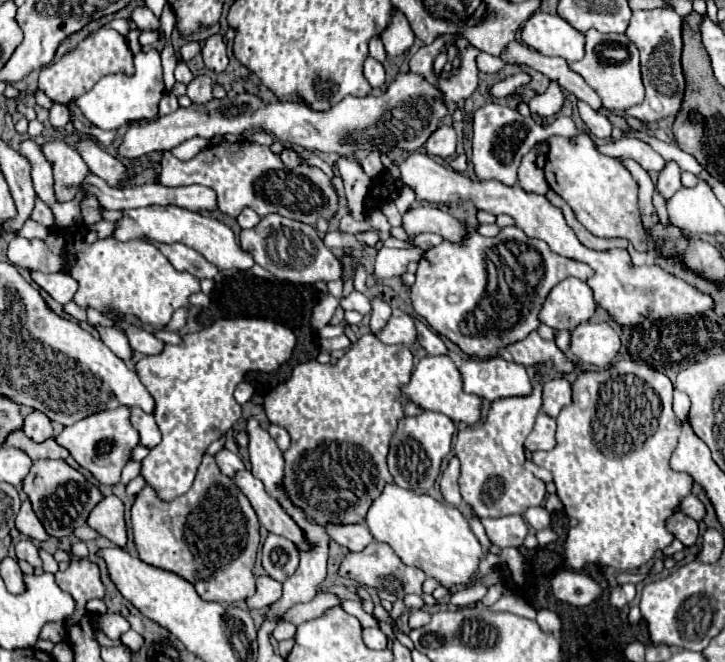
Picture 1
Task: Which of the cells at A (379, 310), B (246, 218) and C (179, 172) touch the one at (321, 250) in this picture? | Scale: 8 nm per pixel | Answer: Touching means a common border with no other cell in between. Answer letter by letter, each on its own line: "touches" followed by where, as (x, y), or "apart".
A: apart
B: touches (252, 227)
C: touches (289, 218)

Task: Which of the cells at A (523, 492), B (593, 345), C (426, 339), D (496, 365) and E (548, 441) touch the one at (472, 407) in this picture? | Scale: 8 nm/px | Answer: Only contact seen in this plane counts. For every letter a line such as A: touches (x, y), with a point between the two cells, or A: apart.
A: touches (471, 425)
B: apart
C: touches (437, 355)
D: touches (463, 387)
E: apart

